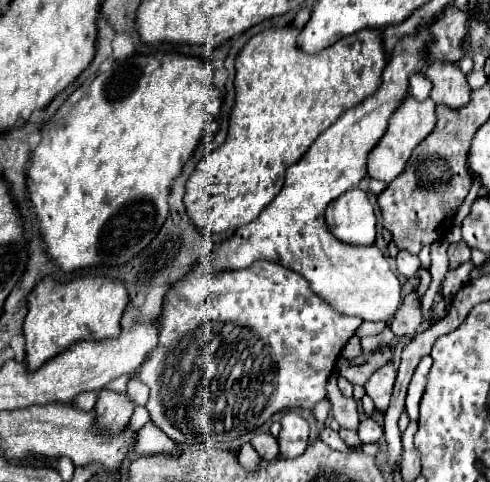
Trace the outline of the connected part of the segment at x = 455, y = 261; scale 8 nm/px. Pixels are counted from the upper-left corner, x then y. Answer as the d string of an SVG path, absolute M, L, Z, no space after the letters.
M466 242L450 244L450 248L448 248L448 256L450 256L450 264L448 264L448 268L454 270L456 266L468 262L468 260L470 260L470 254L472 254L472 248L470 248Z

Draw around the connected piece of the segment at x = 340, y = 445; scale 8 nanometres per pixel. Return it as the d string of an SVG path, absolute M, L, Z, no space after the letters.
M326 427L319 434L318 438L322 440L322 442L326 442L328 446L330 446L334 450L338 450L341 452L355 451L356 447L350 446L345 443L339 436L338 432L333 431L329 427Z

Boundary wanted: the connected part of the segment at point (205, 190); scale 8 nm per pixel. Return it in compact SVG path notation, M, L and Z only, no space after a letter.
M280 26L266 28L252 36L236 58L236 106L230 116L226 142L201 159L194 174L186 182L184 204L190 220L202 232L226 232L246 226L276 198L284 186L284 170L302 158L316 136L330 128L346 110L358 106L364 98L372 96L382 82L388 54L380 30L364 28L352 36L338 40L318 54L306 54L298 48L302 28Z

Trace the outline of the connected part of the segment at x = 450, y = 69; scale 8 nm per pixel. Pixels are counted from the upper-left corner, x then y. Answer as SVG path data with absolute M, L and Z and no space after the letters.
M434 62L426 68L426 78L432 82L430 98L436 104L448 106L452 110L464 108L470 100L472 88L468 86L466 76L460 72L458 64L440 64Z

